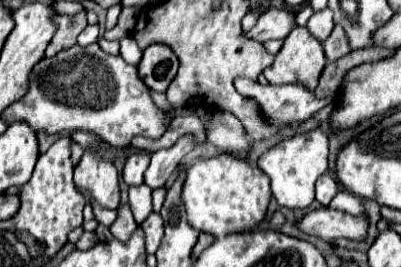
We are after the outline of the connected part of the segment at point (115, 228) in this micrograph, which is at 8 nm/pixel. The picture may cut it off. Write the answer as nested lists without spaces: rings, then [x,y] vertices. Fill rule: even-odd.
[[[129,204],[119,206],[119,208],[117,208],[117,220],[109,226],[111,234],[113,234],[117,240],[129,240],[129,236],[131,236],[131,232],[135,232],[135,228],[137,228],[137,222],[135,222],[135,218],[133,218],[133,214],[131,214]]]

